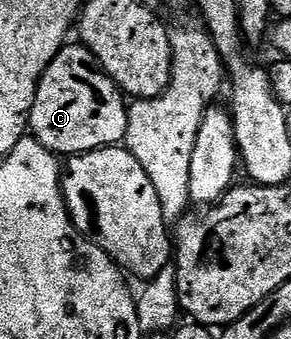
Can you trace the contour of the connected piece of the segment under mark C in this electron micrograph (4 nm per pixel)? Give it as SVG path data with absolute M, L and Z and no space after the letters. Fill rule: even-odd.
M67 44L48 64L36 88L28 126L44 148L59 156L73 156L119 145L126 137L127 109L127 99L103 72L90 49L81 44Z

